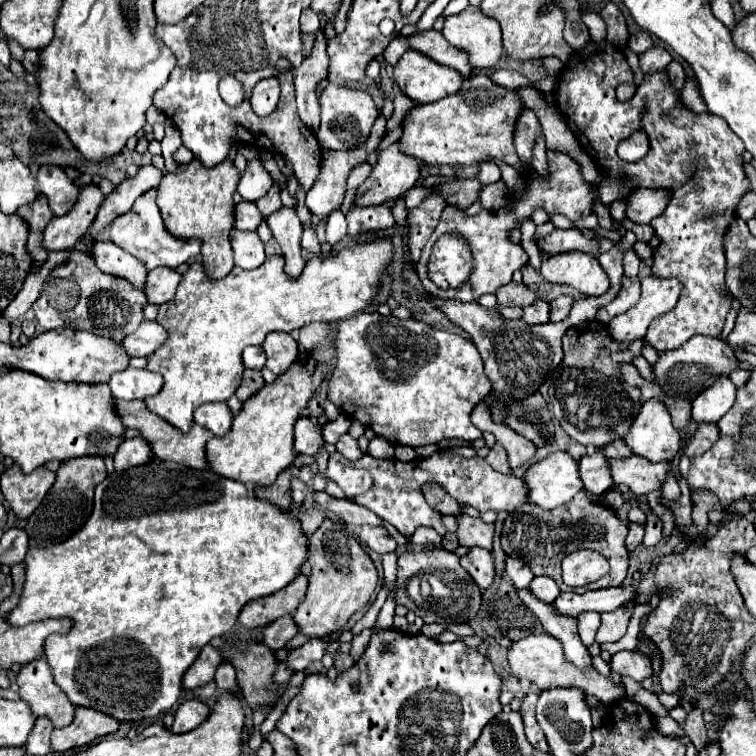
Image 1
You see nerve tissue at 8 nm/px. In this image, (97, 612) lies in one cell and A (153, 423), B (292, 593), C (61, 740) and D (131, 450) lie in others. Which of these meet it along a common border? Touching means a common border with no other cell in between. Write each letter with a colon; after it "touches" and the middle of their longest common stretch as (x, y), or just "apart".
A: touches (180, 463)
B: touches (266, 596)
C: touches (100, 711)
D: touches (135, 466)

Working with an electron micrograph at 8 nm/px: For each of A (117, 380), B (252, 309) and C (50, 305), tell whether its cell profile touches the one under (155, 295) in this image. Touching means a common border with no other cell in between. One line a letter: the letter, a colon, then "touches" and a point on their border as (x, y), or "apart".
A: apart
B: touches (175, 292)
C: touches (146, 296)

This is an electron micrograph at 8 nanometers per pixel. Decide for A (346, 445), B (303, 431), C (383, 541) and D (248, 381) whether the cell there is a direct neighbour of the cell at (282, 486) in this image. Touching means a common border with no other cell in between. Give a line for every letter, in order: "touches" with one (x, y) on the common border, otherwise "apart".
A: apart
B: apart
C: apart
D: apart

